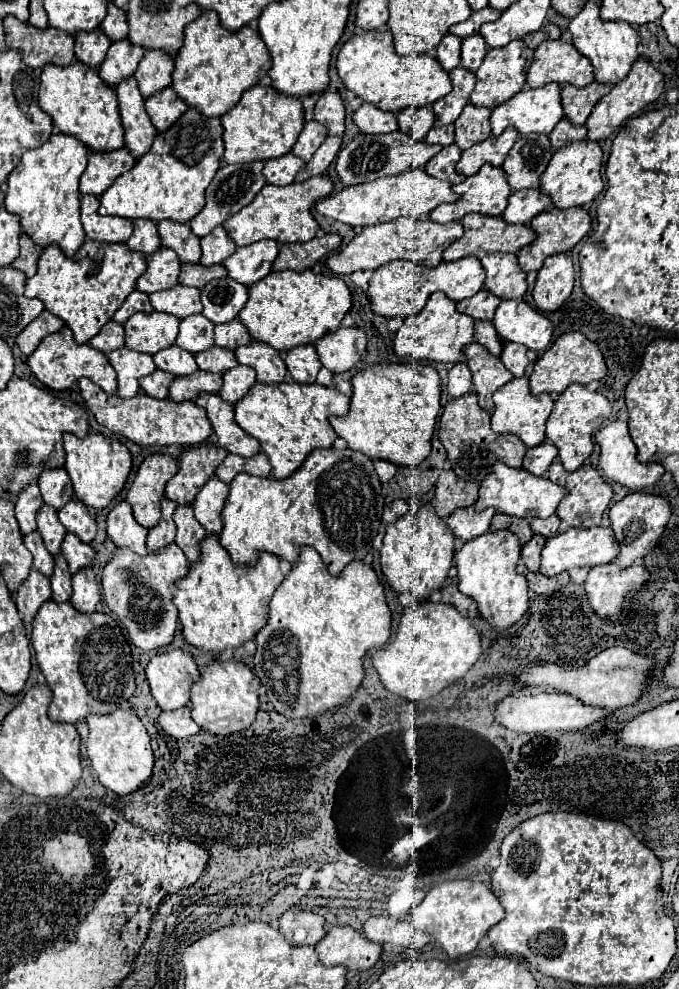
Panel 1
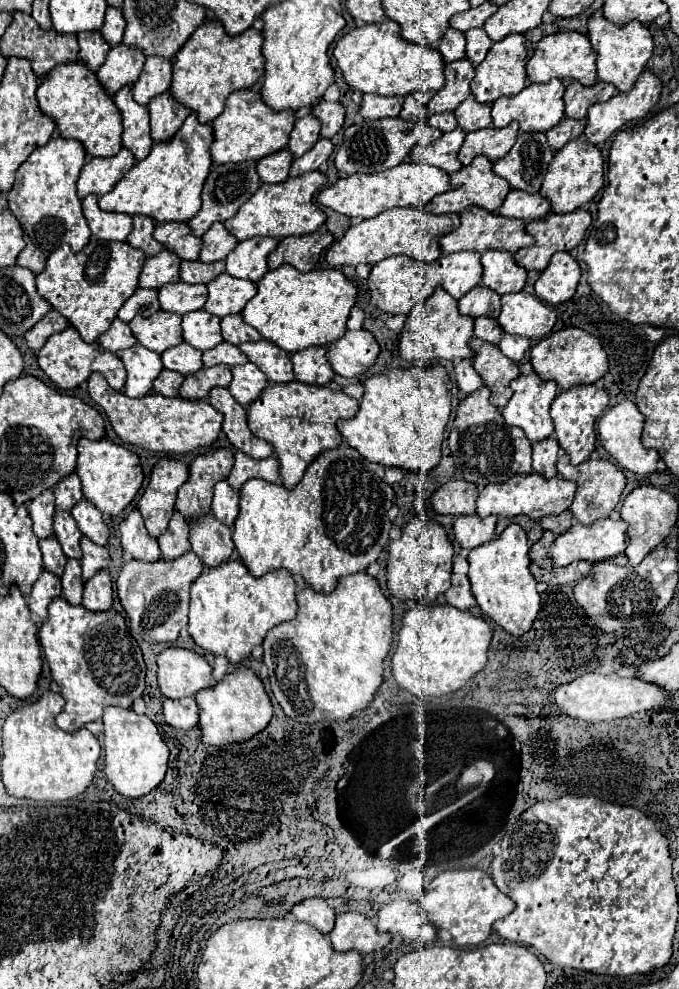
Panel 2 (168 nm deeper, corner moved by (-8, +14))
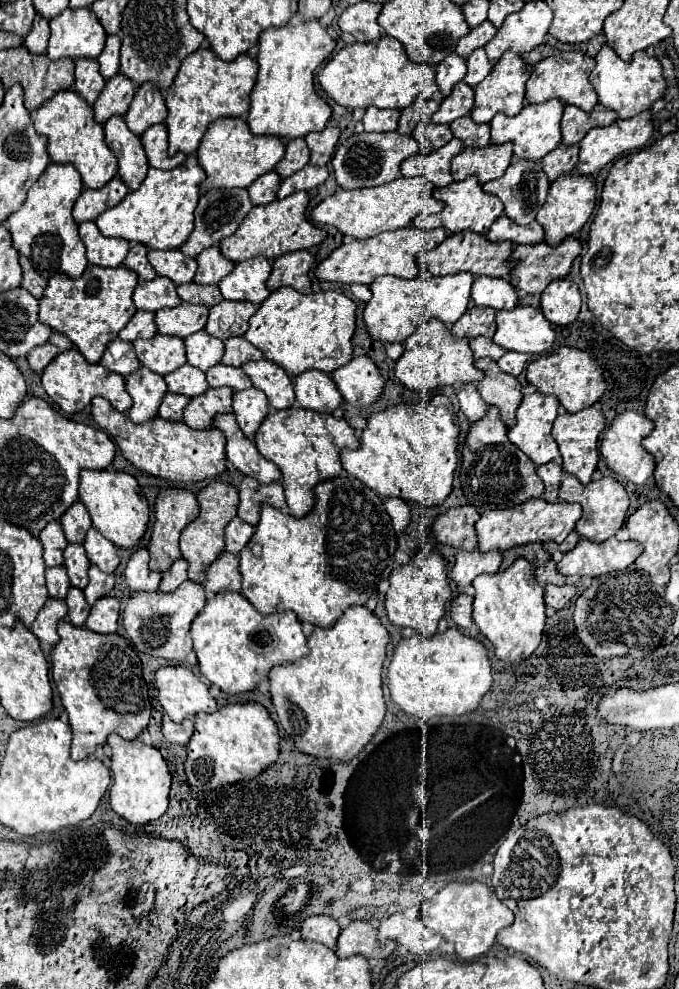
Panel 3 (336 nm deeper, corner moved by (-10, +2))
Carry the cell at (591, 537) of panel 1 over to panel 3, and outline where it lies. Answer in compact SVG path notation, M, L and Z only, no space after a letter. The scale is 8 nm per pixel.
M609 538L605 542L581 540L573 550L565 552L557 570L563 576L599 576L615 570L625 570L641 554L641 544L633 540L619 542Z

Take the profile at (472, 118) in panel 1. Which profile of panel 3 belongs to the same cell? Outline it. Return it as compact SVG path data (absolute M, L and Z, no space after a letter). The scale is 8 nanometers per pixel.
M463 116L451 124L451 130L455 138L463 142L463 146L487 146L491 142L489 138L489 124L477 124L471 120L471 116Z

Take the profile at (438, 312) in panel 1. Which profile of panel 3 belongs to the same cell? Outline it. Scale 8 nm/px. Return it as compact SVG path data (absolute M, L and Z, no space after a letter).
M427 320L405 340L405 352L395 362L395 376L411 390L429 392L445 384L453 386L481 380L483 372L477 370L473 362L475 358L469 348L469 340L455 338L451 334L451 326L441 320Z

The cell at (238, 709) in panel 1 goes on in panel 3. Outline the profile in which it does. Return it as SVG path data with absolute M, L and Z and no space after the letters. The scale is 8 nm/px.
M245 702L241 706L223 706L211 714L195 716L195 732L187 744L185 774L193 792L205 792L237 780L249 780L261 774L277 760L279 734L265 706L259 702Z

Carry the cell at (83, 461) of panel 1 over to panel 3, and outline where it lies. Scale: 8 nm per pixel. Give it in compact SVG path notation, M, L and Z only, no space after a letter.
M83 470L79 484L79 500L87 506L93 526L119 548L133 548L147 530L149 522L147 498L139 494L137 480L127 472Z

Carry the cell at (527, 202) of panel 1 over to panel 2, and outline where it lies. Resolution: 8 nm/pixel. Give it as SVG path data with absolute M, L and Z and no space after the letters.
M511 190L503 202L503 206L499 208L499 214L505 218L515 218L521 222L533 222L533 220L541 220L549 214L549 202L535 194L527 194L527 192L519 192L519 190Z

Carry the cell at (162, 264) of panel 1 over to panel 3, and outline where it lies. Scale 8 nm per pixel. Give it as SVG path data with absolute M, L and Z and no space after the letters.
M157 276L153 280L141 280L135 288L133 302L139 310L147 312L157 312L167 306L179 306L181 298L175 292L173 280L165 280L165 276Z

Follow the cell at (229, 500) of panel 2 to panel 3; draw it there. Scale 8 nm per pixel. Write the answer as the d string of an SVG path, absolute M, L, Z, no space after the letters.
M235 516L225 528L225 550L237 556L251 536L253 536L253 526Z

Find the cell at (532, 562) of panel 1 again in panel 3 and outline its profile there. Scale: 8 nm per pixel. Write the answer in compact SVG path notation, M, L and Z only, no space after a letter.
M553 560L545 562L543 566L539 566L539 568L535 570L535 578L537 578L537 582L541 582L541 584L557 584L557 586L563 586L563 584L567 582L567 578L557 572Z

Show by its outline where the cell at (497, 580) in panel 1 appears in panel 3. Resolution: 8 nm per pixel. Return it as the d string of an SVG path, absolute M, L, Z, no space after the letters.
M517 558L507 570L495 574L481 574L473 580L475 600L473 600L473 620L481 634L495 646L499 660L519 664L523 658L531 656L541 642L545 626L545 602L543 588L533 576L533 568L525 558Z

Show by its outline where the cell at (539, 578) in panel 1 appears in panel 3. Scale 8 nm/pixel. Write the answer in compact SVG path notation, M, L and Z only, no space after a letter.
M565 584L565 586L545 586L545 604L553 610L561 610L573 596L575 596L577 588L573 584Z

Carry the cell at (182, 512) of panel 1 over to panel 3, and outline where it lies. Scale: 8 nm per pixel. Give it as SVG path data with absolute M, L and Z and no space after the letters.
M221 552L217 560L205 570L205 590L207 598L219 592L241 592L239 560L231 552Z

